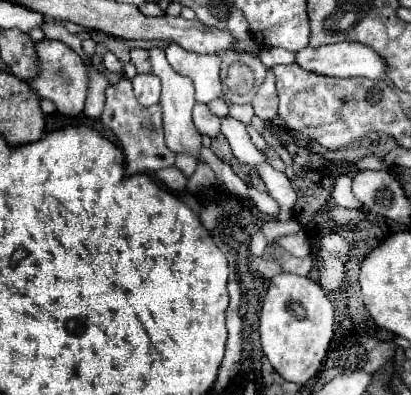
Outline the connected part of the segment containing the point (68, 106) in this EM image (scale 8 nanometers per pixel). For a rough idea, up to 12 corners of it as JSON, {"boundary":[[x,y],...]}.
{"boundary":[[43,38],[29,80],[65,116],[81,114],[89,74],[67,44]]}

